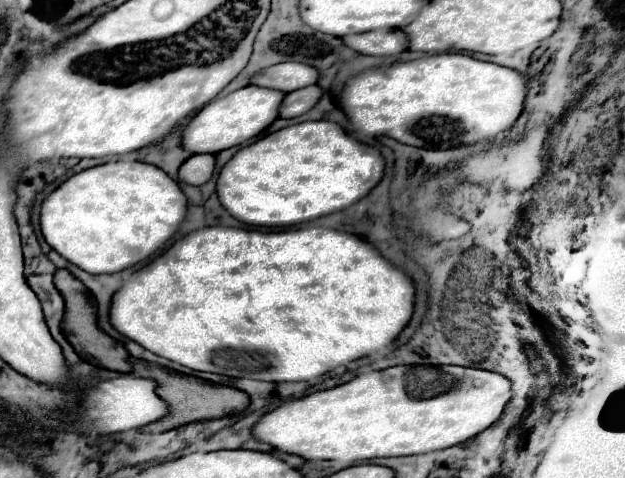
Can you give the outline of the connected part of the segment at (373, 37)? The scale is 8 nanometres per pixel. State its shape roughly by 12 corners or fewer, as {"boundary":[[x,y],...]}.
{"boundary":[[375,29],[341,39],[361,55],[397,55],[407,49],[401,29]]}

